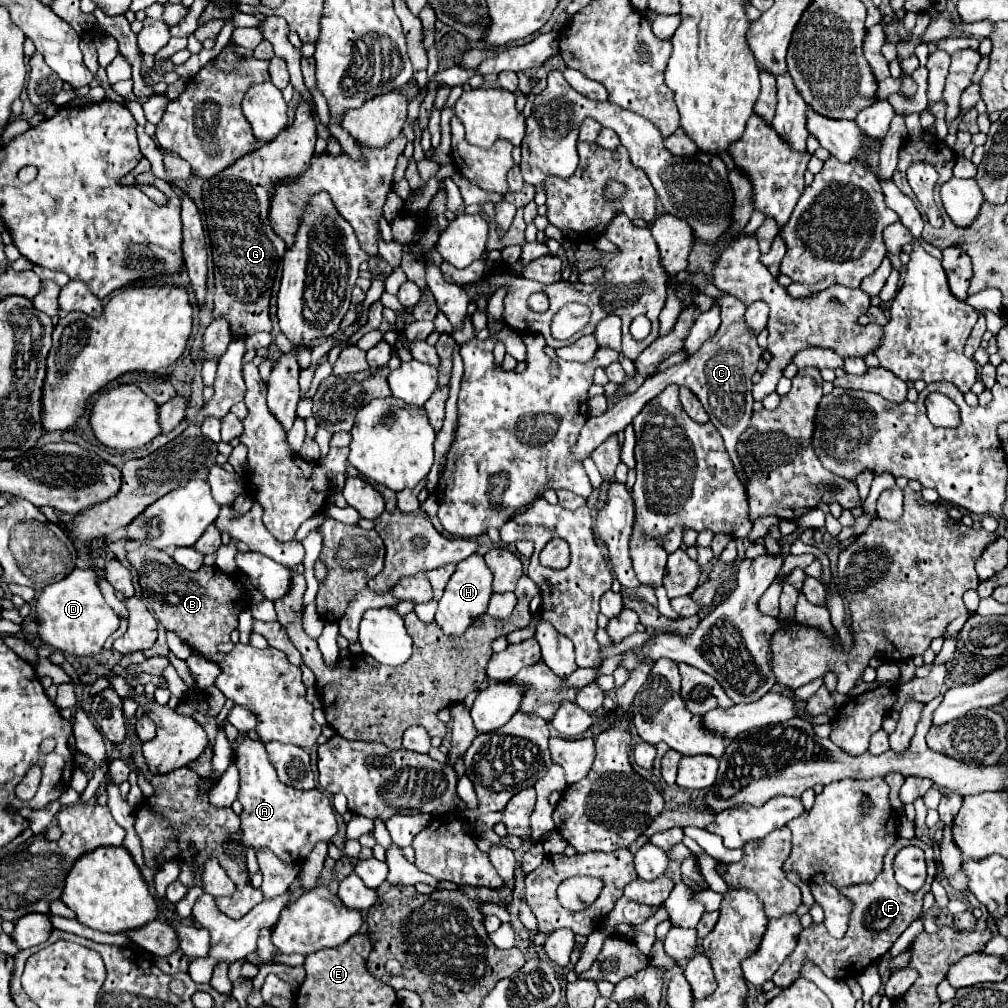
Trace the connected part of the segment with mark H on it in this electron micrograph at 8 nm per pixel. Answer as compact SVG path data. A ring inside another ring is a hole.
M473 554L471 558L457 564L457 570L449 578L447 588L443 592L443 598L439 600L437 614L435 614L435 622L437 622L437 626L441 628L443 634L461 636L475 622L475 618L479 618L487 612L487 604L489 604L491 594L493 594L491 580L493 580L493 574L487 568L483 556L479 556L479 554Z

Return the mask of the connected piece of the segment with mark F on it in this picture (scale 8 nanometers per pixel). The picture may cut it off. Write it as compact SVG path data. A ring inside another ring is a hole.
M897 838L895 844L887 850L887 856L885 856L885 868L883 872L879 874L879 878L875 878L875 882L871 884L863 884L863 886L851 886L847 890L841 890L843 896L851 898L855 902L855 910L851 912L851 920L849 920L849 930L847 934L837 940L837 938L831 938L827 928L823 924L811 924L809 928L805 928L801 934L799 934L799 942L797 942L797 948L787 956L787 960L781 964L781 968L775 972L775 978L773 982L781 988L787 988L793 980L799 978L799 970L801 970L801 964L803 960L813 960L817 966L821 966L821 970L829 976L829 978L835 978L835 980L847 980L847 978L857 978L859 972L863 972L867 966L871 966L873 962L877 962L879 958L883 958L891 946L895 944L895 940L903 934L903 930L919 918L921 914L921 908L923 908L923 898L925 894L931 890L931 882L935 878L935 850L921 842L919 838L913 838L913 840L907 840L907 838ZM903 846L919 846L923 852L925 852L925 862L927 862L927 880L925 880L925 886L917 892L909 892L905 890L903 886L899 886L895 882L895 876L893 876L893 860L897 856L897 852L903 848Z

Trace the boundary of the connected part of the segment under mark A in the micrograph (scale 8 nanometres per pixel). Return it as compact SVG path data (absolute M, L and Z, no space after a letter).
M245 738L235 746L235 764L239 766L241 774L241 788L239 788L239 802L243 804L241 818L241 838L239 842L225 842L223 850L233 858L239 860L247 856L247 850L271 850L279 860L287 864L303 864L309 852L315 848L317 842L329 842L337 834L337 822L331 808L331 800L321 790L295 790L291 786L283 786L279 782L275 768L267 760L265 744Z

